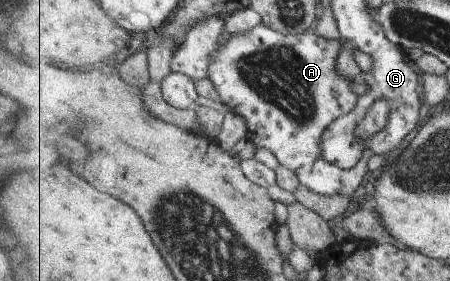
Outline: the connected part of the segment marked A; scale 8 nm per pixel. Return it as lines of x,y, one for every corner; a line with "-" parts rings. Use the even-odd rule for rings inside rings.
263,23
255,26
251,32
239,32
226,39
225,44
219,46
215,58
211,60
210,79
229,110
250,120
248,138
256,149
271,150
281,165
297,174
301,185
317,194
348,197
360,195
371,173
369,160
373,158
375,152
367,148
355,168
343,169
324,160
323,150
321,150
321,138
325,130
335,120
349,114
355,108
359,96
351,89
353,78
349,79
340,75
335,68
342,39
325,39
314,34
313,30
296,36
288,35
277,29
269,28

